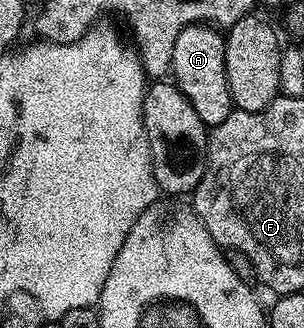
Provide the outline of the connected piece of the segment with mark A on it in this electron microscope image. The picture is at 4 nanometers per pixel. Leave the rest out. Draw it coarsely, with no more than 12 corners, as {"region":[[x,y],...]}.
{"region":[[208,23],[179,33],[171,79],[206,128],[234,110],[225,35]]}

